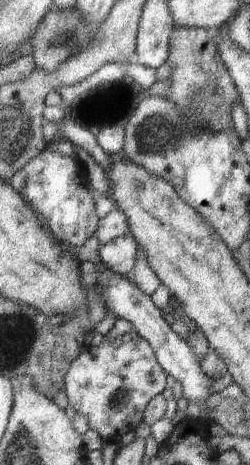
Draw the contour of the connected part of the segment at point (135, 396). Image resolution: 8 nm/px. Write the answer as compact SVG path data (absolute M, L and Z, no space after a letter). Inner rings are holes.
M133 329L117 337L105 336L98 346L93 346L78 355L66 373L64 390L69 405L77 414L84 415L85 419L88 419L89 427L93 431L97 431L103 440L112 440L119 444L123 435L139 427L149 401L156 395L166 394L167 376L168 373L157 361L151 345Z

